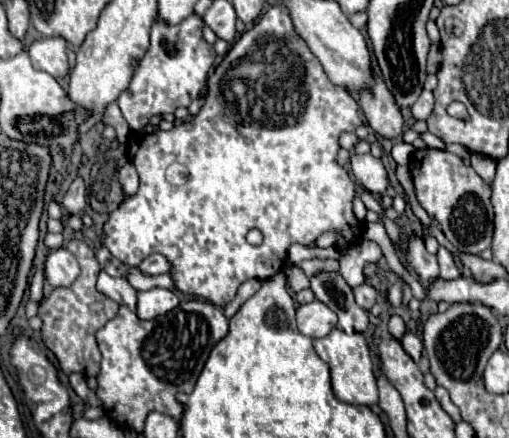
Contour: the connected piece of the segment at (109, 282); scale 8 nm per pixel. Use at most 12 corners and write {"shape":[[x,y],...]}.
{"shape":[[100,272],[96,286],[110,300],[136,312],[136,290],[126,278]]}

